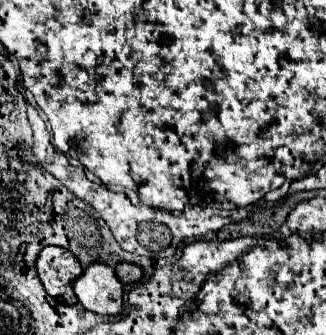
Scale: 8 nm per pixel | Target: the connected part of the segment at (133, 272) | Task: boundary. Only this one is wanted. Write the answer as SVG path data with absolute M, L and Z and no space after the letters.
M118 264L116 276L120 278L122 284L136 284L142 278L142 268L136 264Z

